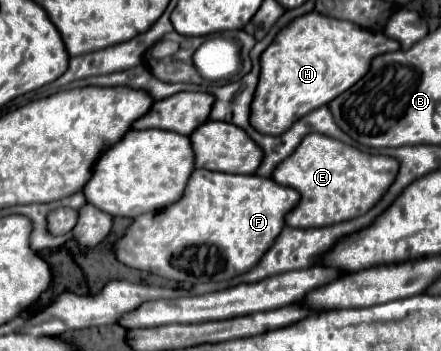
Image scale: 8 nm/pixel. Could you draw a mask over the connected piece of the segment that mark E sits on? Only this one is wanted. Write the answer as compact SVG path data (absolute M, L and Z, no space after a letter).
M310 133L298 145L298 151L276 167L272 179L300 191L302 199L286 217L286 225L308 229L350 221L368 213L394 183L398 167L400 163L394 157L372 155L322 133Z

